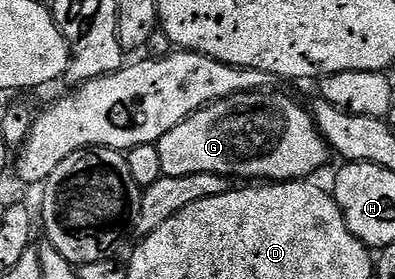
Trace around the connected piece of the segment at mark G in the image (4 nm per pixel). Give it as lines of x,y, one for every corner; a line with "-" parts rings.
272,90
244,91
240,95
231,95
195,111
190,117
174,125
174,129
170,129
170,133
162,136
156,144
158,158
162,160
162,173
170,177
223,175
232,181
244,179
240,181
273,183
311,180
315,171
323,169
324,162
330,156
330,148
312,120
311,110
295,103
290,96
279,95

